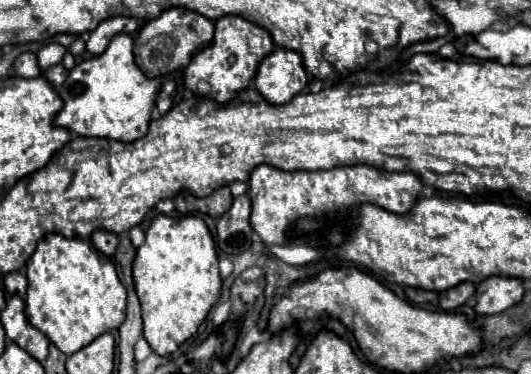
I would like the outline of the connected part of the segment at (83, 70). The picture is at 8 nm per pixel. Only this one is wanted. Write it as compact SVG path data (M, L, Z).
M116 34L104 54L78 62L64 84L56 88L64 100L54 126L66 128L78 136L112 138L120 142L138 140L148 132L150 112L156 102L160 80L146 78L134 62L134 40L128 34Z

